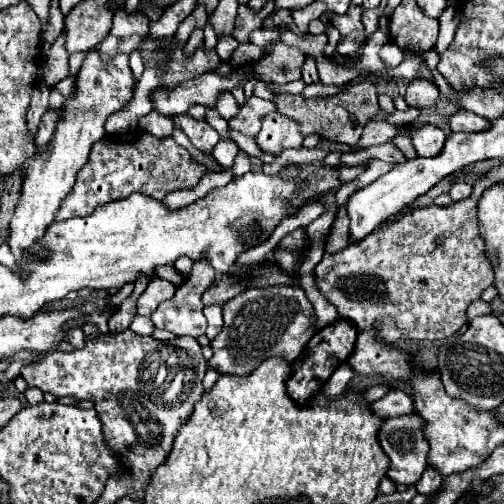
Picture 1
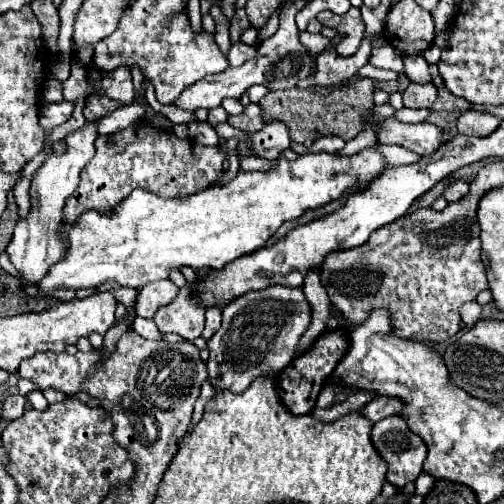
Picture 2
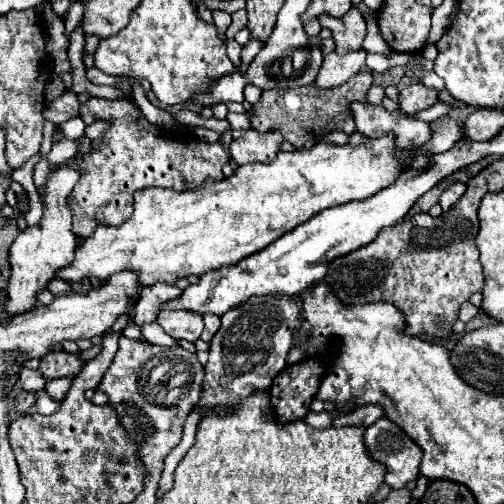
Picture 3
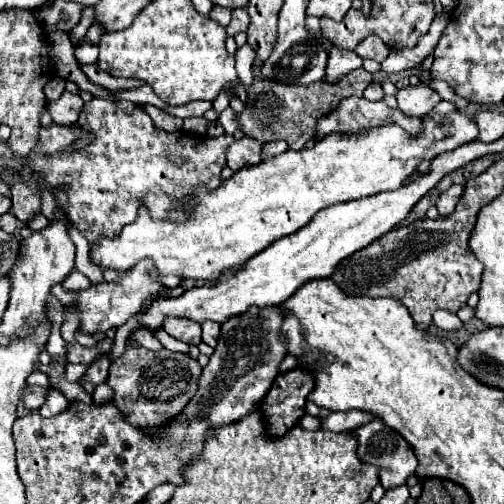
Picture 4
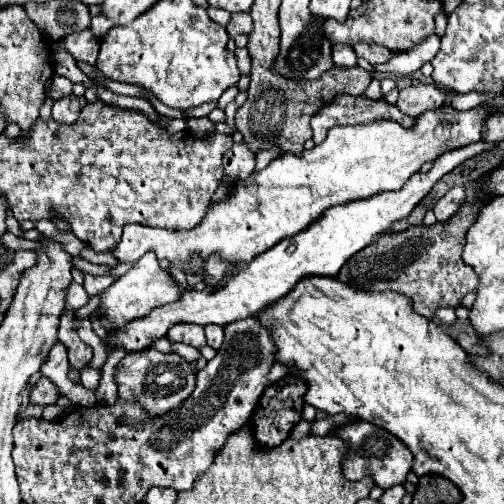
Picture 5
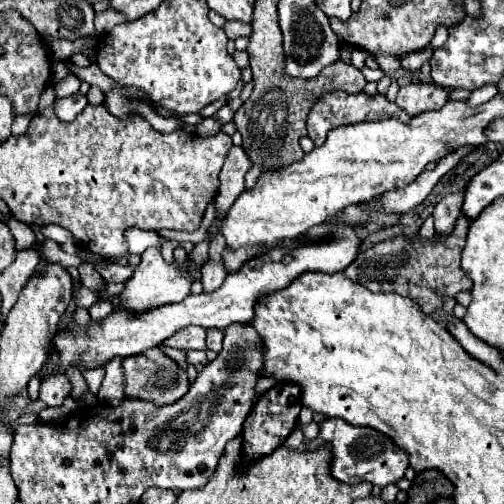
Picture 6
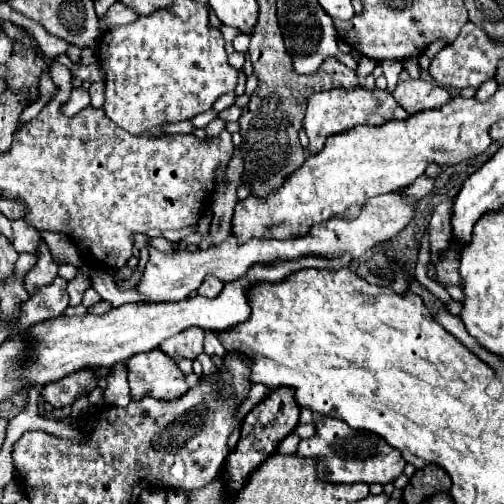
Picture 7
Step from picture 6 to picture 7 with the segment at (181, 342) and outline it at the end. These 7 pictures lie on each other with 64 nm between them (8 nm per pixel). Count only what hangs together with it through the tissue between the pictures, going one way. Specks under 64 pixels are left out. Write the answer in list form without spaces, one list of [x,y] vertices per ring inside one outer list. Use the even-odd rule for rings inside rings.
[[[186,328],[184,332],[180,332],[180,336],[172,336],[164,340],[164,344],[160,344],[160,350],[172,358],[186,356],[192,360],[196,354],[202,352],[204,336],[206,332],[202,328]]]

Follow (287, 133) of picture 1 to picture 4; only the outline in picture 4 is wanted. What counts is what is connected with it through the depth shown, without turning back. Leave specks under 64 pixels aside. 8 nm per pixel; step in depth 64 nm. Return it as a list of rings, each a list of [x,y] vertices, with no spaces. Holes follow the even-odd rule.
[[[242,136],[240,140],[234,140],[232,146],[228,148],[228,162],[226,164],[232,170],[238,170],[240,166],[246,166],[246,164],[258,164],[262,148],[264,148],[264,144],[260,144],[258,140]]]

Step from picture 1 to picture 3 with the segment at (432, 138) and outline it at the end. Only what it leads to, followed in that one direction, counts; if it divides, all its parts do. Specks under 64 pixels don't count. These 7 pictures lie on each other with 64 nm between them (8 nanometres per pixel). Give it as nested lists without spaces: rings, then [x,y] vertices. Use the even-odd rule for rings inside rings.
[[[354,102],[352,112],[360,134],[380,138],[392,132],[400,148],[420,148],[420,144],[428,144],[428,138],[432,138],[432,128],[428,122],[412,120],[400,110],[386,112],[382,106]]]

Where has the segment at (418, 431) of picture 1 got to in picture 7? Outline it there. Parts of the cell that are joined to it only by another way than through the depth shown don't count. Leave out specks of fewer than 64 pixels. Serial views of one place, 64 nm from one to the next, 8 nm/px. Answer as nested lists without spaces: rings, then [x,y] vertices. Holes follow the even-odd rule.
[[[322,418],[316,424],[316,434],[308,440],[302,440],[298,450],[298,456],[316,456],[318,458],[318,474],[322,480],[330,480],[336,484],[388,484],[394,482],[398,476],[402,476],[406,460],[402,458],[400,450],[392,448],[388,442],[384,442],[382,436],[376,436],[374,432],[354,430],[344,424],[344,420],[336,418]]]

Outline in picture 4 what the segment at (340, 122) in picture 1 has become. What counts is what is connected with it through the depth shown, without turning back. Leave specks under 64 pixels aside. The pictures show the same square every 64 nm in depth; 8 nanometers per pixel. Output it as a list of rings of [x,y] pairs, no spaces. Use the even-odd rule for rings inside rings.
[[[364,68],[352,70],[338,84],[326,84],[324,80],[320,80],[310,86],[286,86],[286,84],[276,84],[258,78],[254,80],[244,112],[238,116],[240,128],[246,136],[254,136],[258,142],[286,140],[292,150],[302,150],[304,144],[314,138],[318,118],[336,110],[342,98],[362,96],[370,82],[372,82],[372,74],[366,72]]]

